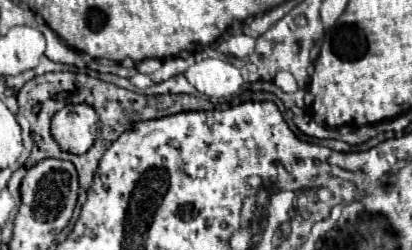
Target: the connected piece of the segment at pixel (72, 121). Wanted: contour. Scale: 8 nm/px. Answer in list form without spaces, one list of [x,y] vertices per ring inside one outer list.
[[[66,105],[52,117],[52,137],[62,151],[84,155],[96,141],[100,119],[90,105]]]

